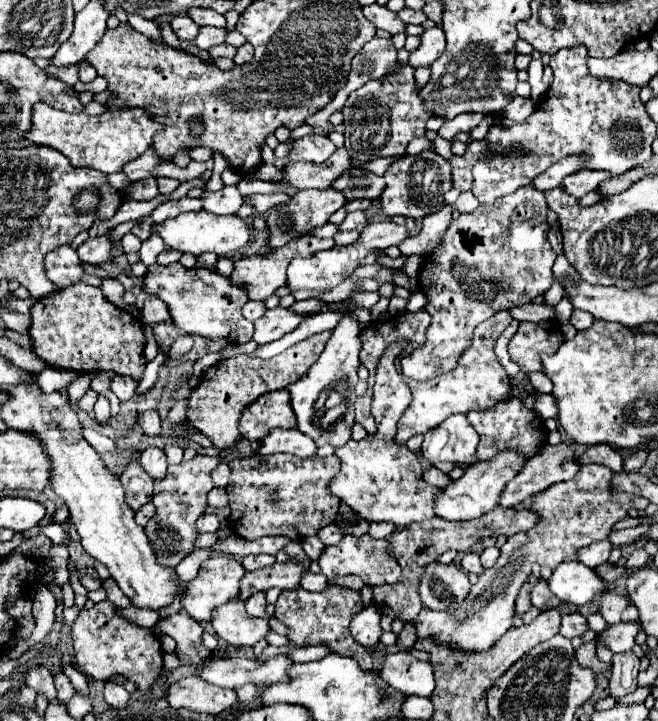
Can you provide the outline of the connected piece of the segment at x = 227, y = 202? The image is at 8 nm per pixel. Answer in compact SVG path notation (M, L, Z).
M222 187L220 191L214 193L202 193L202 209L212 211L216 215L232 215L240 209L242 205L242 195L238 189L232 187Z

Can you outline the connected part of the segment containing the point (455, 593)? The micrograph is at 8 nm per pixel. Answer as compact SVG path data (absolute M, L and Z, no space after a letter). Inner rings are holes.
M432 561L424 567L418 591L424 607L454 611L466 599L470 581L468 575L462 573L454 563L442 565Z

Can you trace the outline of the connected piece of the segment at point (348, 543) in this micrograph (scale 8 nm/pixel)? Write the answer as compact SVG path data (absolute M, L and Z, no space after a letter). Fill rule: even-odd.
M368 533L362 537L346 535L338 545L326 547L322 551L322 555L318 557L320 573L326 575L330 581L332 581L332 577L358 575L370 587L384 585L384 583L396 583L400 579L402 570L400 567L396 567L396 559L392 559L392 555L388 555L388 551L384 551L384 547L388 547L386 539L372 539Z

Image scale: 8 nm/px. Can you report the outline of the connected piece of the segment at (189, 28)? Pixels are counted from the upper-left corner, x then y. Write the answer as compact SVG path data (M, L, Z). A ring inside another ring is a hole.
M178 15L170 21L172 31L182 39L182 41L194 41L196 31L200 29L196 23L192 23L192 19L188 19L188 15Z

